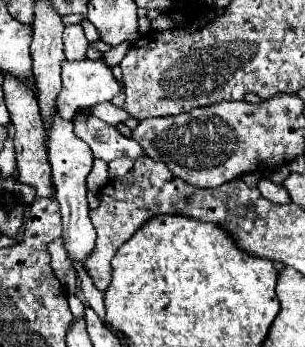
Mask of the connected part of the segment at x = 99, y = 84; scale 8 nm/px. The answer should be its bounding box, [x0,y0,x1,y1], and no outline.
[58,60,122,120]

